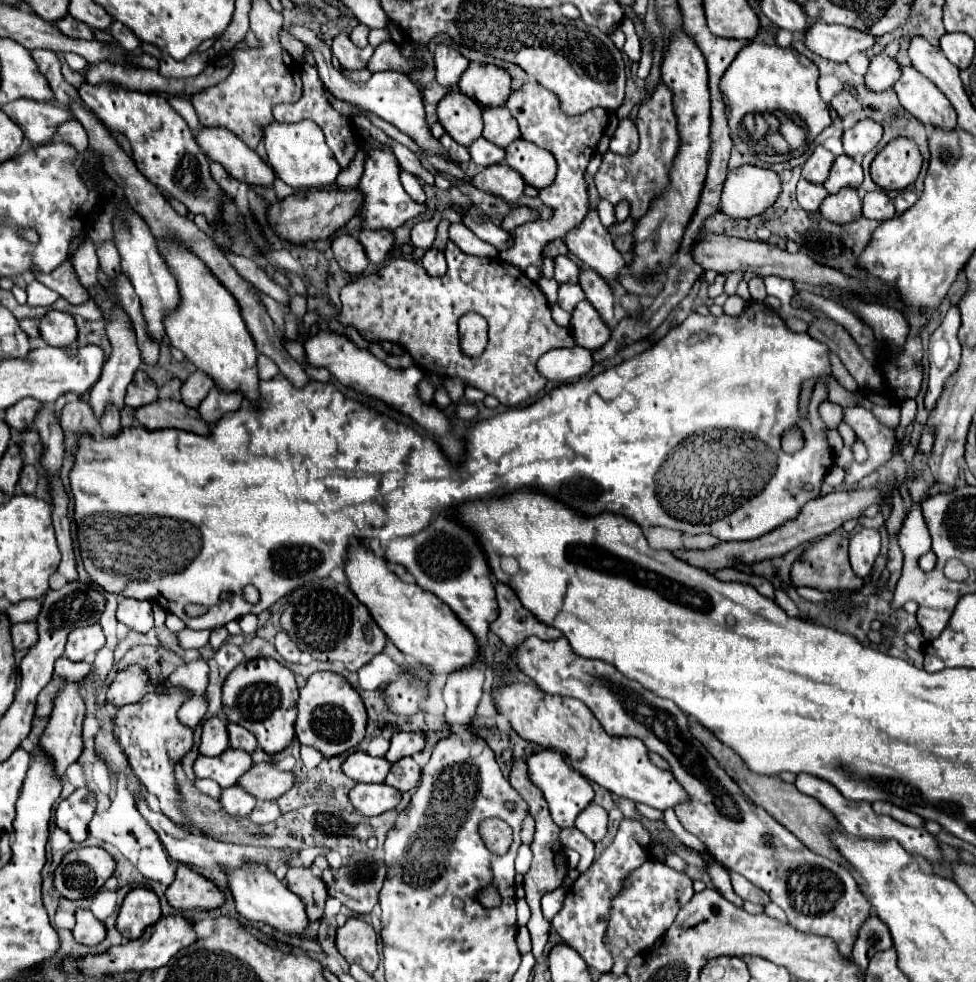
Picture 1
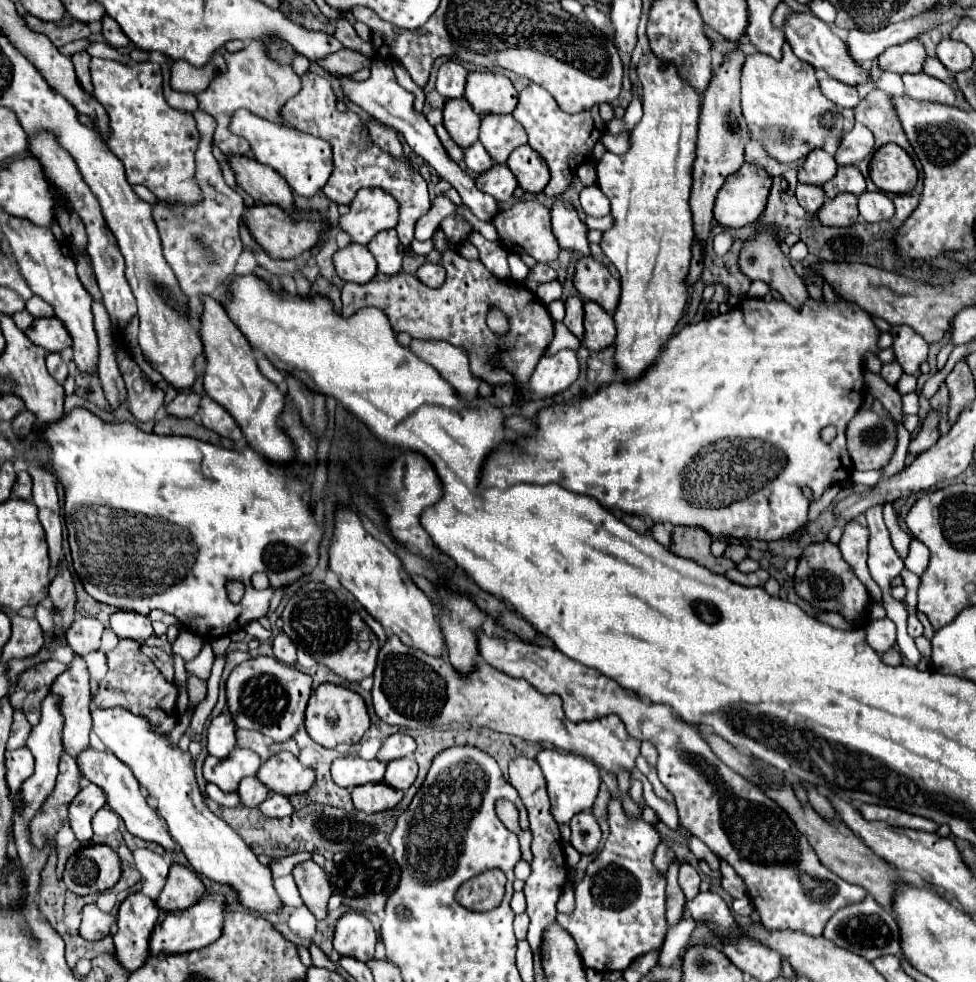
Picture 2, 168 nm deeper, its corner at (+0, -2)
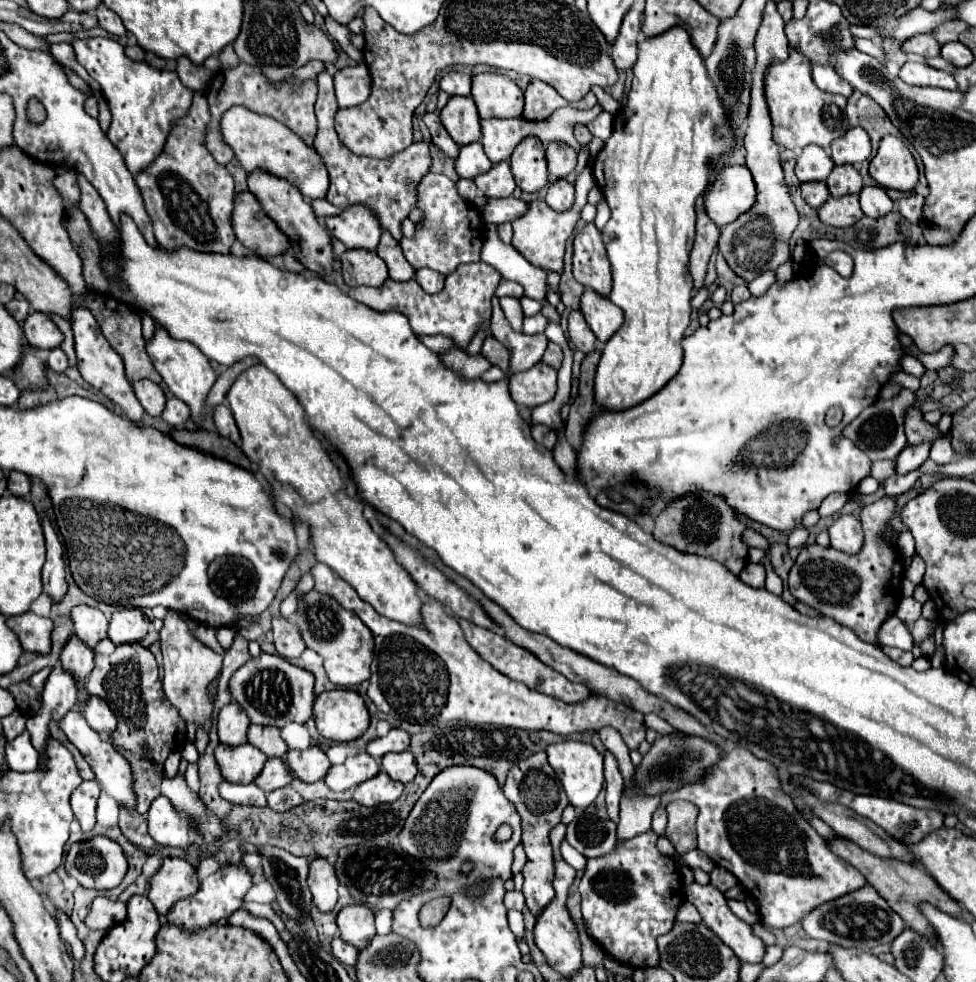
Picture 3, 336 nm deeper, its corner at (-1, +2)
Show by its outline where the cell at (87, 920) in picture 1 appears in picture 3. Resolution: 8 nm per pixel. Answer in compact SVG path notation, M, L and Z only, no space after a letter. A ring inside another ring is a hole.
M96 898L86 918L86 926L90 930L110 930L112 926L126 920L126 904L110 898Z

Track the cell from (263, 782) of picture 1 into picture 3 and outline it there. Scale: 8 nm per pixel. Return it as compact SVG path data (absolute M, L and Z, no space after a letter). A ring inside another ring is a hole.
M310 746L308 750L290 750L286 754L286 762L292 768L294 776L308 784L322 780L330 768L328 756L318 746Z

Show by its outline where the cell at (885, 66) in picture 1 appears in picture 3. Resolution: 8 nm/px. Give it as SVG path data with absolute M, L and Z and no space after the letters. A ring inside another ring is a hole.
M918 34L912 36L910 40L904 42L904 50L924 56L924 58L934 58L940 56L940 44L936 42L936 38L932 34Z

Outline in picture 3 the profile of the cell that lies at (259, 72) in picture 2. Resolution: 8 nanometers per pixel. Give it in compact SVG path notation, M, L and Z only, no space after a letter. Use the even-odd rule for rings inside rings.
M238 64L236 68L228 68L216 74L210 90L208 90L208 106L210 106L210 122L206 126L206 136L204 136L204 146L206 150L210 150L212 158L218 164L228 164L230 162L230 146L226 148L226 144L222 142L222 138L218 136L218 122L222 118L222 114L232 108L232 106L244 106L256 114L264 114L270 116L278 122L282 122L284 126L288 126L294 134L298 134L306 144L312 146L314 136L316 136L316 116L314 116L314 102L316 102L316 94L318 94L318 86L316 82L308 80L302 86L294 86L294 84L284 84L282 88L272 88L270 80L260 72L260 68L248 66L248 64Z

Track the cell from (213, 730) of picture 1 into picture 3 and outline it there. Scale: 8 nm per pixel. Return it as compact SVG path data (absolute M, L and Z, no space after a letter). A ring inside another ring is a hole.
M230 702L218 714L218 736L222 744L228 744L228 746L244 744L248 740L246 736L248 726L250 726L250 720L246 712L242 712L238 702Z

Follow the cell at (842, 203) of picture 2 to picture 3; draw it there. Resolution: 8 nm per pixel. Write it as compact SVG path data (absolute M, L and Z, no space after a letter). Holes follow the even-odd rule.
M850 194L842 198L828 198L828 202L818 208L818 216L828 226L852 226L864 214L858 204L858 194Z

